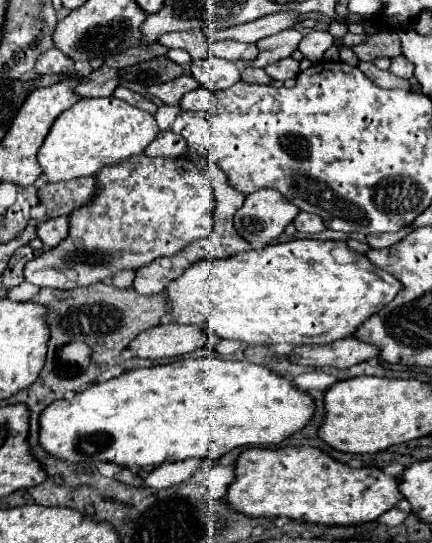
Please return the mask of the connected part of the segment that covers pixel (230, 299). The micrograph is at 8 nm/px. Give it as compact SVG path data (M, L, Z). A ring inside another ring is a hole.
M294 238L288 242L268 244L260 250L234 254L232 258L204 258L202 262L194 262L180 278L176 278L176 282L170 282L166 296L172 322L198 326L218 338L230 338L250 346L268 346L276 342L286 342L292 346L322 346L352 336L356 328L370 318L370 314L380 310L400 292L400 286L402 284L392 278L392 274L376 268L364 254L350 250L342 240Z

